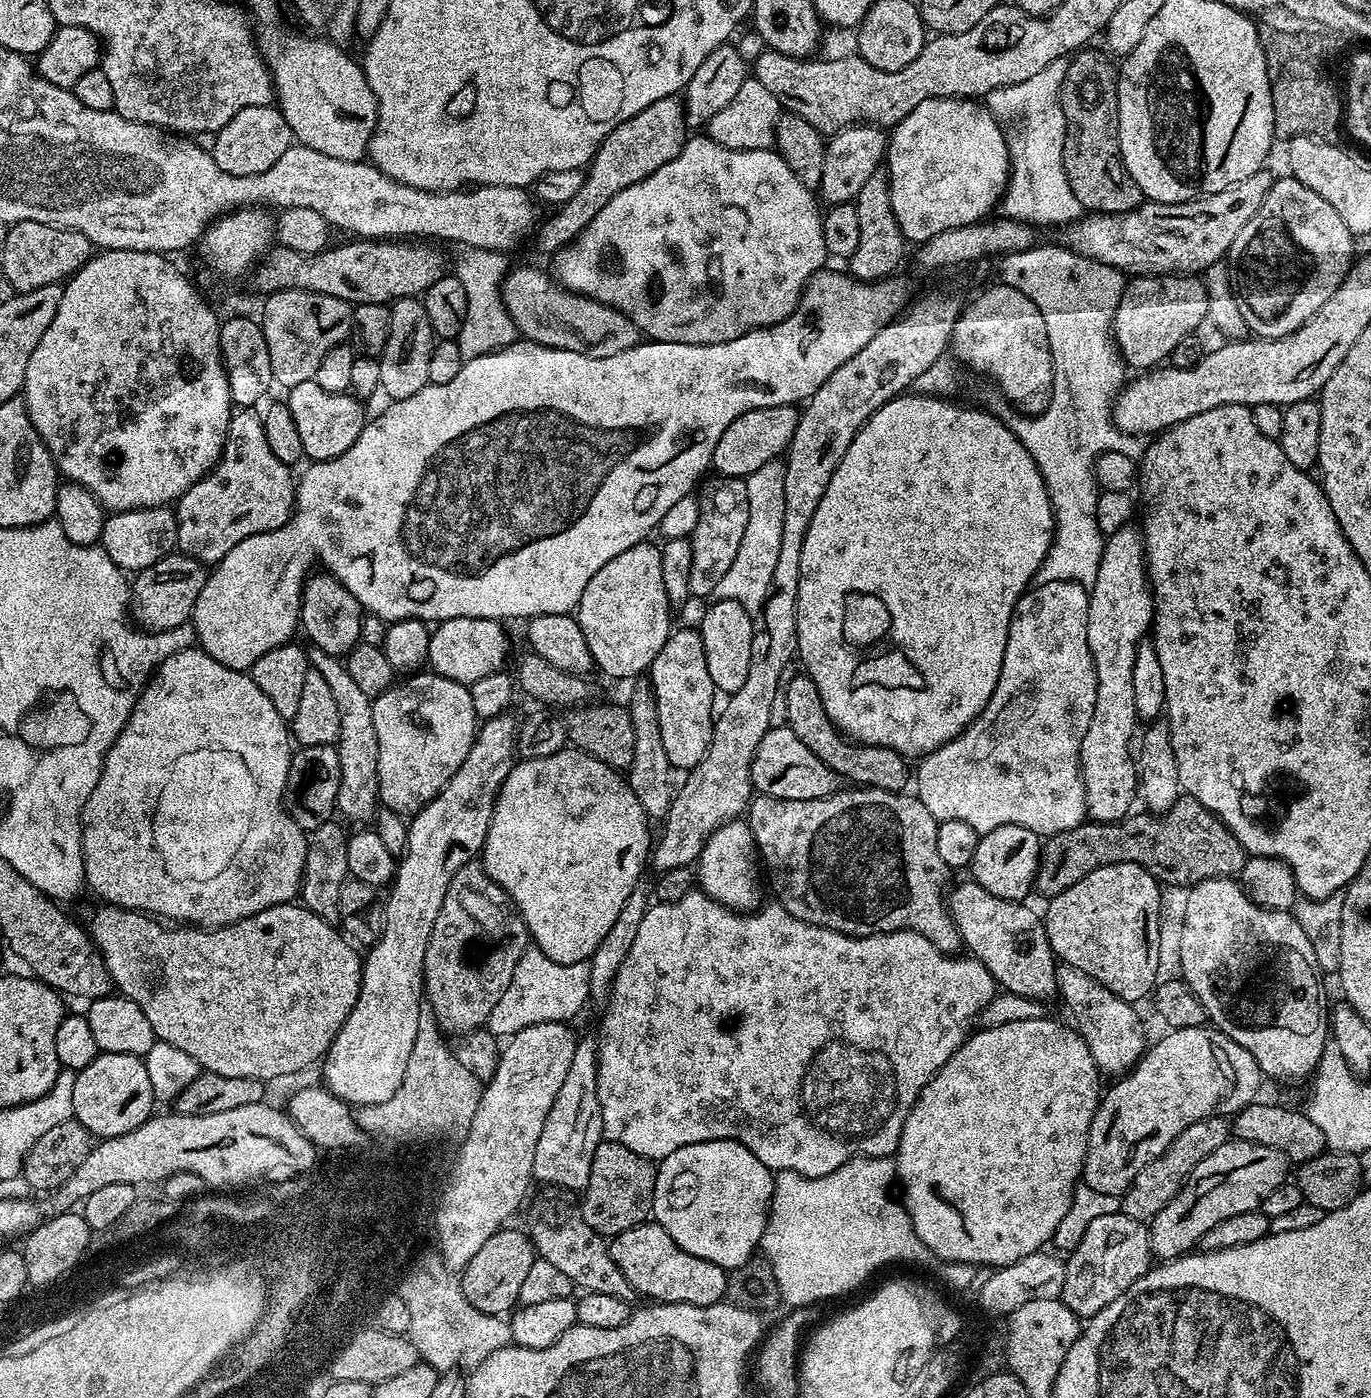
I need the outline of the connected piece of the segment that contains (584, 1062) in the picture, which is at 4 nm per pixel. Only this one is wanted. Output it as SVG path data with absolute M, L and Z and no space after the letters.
M581 1035L576 1042L574 1058L570 1070L566 1070L566 1079L550 1114L546 1114L546 1126L542 1126L542 1135L538 1137L538 1146L534 1146L533 1181L555 1186L560 1190L576 1188L583 1190L590 1178L590 1162L594 1162L594 1150L598 1150L604 1134L602 1126L602 1106L598 1102L598 1070L600 1069L600 1046L595 1035Z

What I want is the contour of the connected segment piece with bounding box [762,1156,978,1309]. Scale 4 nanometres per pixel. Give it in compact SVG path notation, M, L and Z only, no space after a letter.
M855 1156L850 1162L838 1166L838 1170L818 1178L803 1176L794 1170L775 1173L772 1182L772 1210L768 1213L768 1225L764 1231L762 1256L773 1268L774 1278L780 1288L780 1298L785 1305L788 1303L793 1309L804 1305L819 1305L819 1300L828 1300L831 1296L840 1296L858 1287L871 1272L895 1260L932 1268L933 1274L956 1292L964 1292L976 1284L977 1265L950 1264L938 1260L922 1242L922 1238L918 1238L910 1214L897 1197L896 1200L892 1197L895 1180L895 1159L874 1156Z

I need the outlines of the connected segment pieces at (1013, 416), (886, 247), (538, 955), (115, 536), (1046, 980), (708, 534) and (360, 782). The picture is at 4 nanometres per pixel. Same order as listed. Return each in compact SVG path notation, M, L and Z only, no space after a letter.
M1040 244L1022 250L1009 252L999 261L1004 271L1003 283L1020 290L1030 298L1041 311L1049 334L1049 348L1053 356L1053 392L1044 412L1039 415L1023 415L1016 410L1003 417L1003 422L1016 435L1018 442L1026 446L1030 458L1038 466L1046 482L1048 497L1056 519L1056 533L1050 550L1038 573L1041 581L1073 580L1075 584L1090 586L1098 578L1098 562L1102 562L1102 550L1106 536L1100 532L1096 507L1101 493L1096 483L1094 465L1104 452L1131 449L1133 437L1119 432L1112 420L1112 405L1126 383L1126 365L1116 342L1112 338L1112 319L1118 302L1126 287L1125 273L1106 266L1088 256L1079 256L1067 246Z
M880 170L870 174L862 190L858 190L854 203L858 210L859 241L858 250L854 250L854 254L846 261L847 271L856 279L869 282L891 277L904 256L906 241L890 206L887 175Z
M535 946L528 947L522 954L522 958L518 958L518 966L514 966L514 978L510 978L510 986L506 986L506 994L502 994L502 998L498 998L498 1006L490 1010L486 1028L495 1037L511 1038L514 1034L526 1030L526 1026L534 1026L542 1022L563 1024L571 1021L571 1016L578 1015L586 1008L590 998L582 998L578 990L568 996L562 984L552 984L552 978L550 982L546 980L540 982L538 962L545 958L546 954L542 954L542 950Z
M171 507L135 508L129 512L114 512L105 519L99 547L125 574L135 574L154 566L162 558L177 551L178 522Z
M971 878L965 880L965 884L958 885L956 889L953 887L946 896L948 912L960 932L963 947L982 962L986 970L990 970L1004 992L1013 992L1022 998L1051 1001L1051 996L1057 995L1058 961L1048 941L1041 913L1027 908L1027 903L998 898L998 894L990 894L990 890Z
M709 475L699 485L698 499L698 526L694 526L690 537L694 562L690 562L688 594L692 598L711 597L715 593L718 582L722 582L726 570L730 570L730 565L734 563L738 546L742 546L742 534L746 534L746 518L750 518L750 498L746 498L746 486L739 476Z
M312 648L308 652L311 671L326 678L334 702L338 702L338 726L340 733L335 747L338 750L338 766L342 766L342 782L338 782L336 811L345 821L353 820L356 826L364 826L375 817L380 799L378 786L378 734L374 734L373 697L367 696L350 678L347 663L339 656L326 654L326 650Z

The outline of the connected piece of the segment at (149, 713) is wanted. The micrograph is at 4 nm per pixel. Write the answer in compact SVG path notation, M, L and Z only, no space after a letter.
M199 646L183 648L178 654L170 654L170 658L166 658L156 667L156 671L152 673L152 679L144 685L144 691L136 699L136 705L126 722L126 726L120 731L118 738L112 743L110 750L106 754L104 765L102 766L102 774L98 778L98 786L94 786L94 794L90 794L90 798L84 807L82 827L84 829L84 879L87 887L89 889L93 888L101 896L101 901L114 904L118 908L129 908L132 912L143 912L153 918L163 918L168 922L179 922L184 926L210 929L223 928L226 924L236 924L239 920L250 918L270 906L278 906L279 904L295 901L300 890L300 885L304 883L308 838L304 829L296 825L291 811L286 807L284 787L286 786L286 778L290 770L293 751L294 741L290 735L289 725L282 718L282 714L278 714L278 710L274 710L274 705L271 704L270 698L266 698L266 694L262 694L262 690L258 690L258 686L252 681L252 677L248 672L239 672L230 666L222 666L222 662L210 658L210 654L206 654L204 649Z

